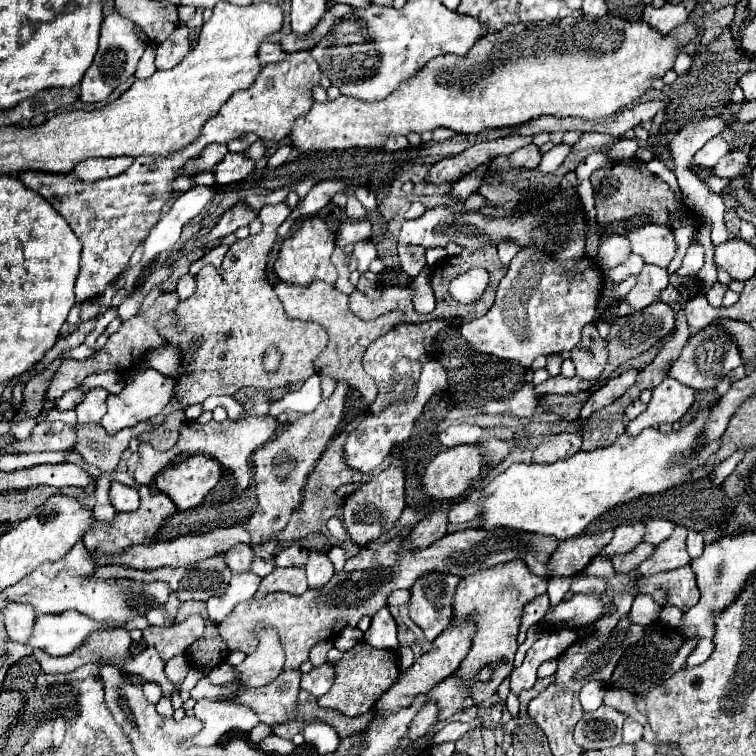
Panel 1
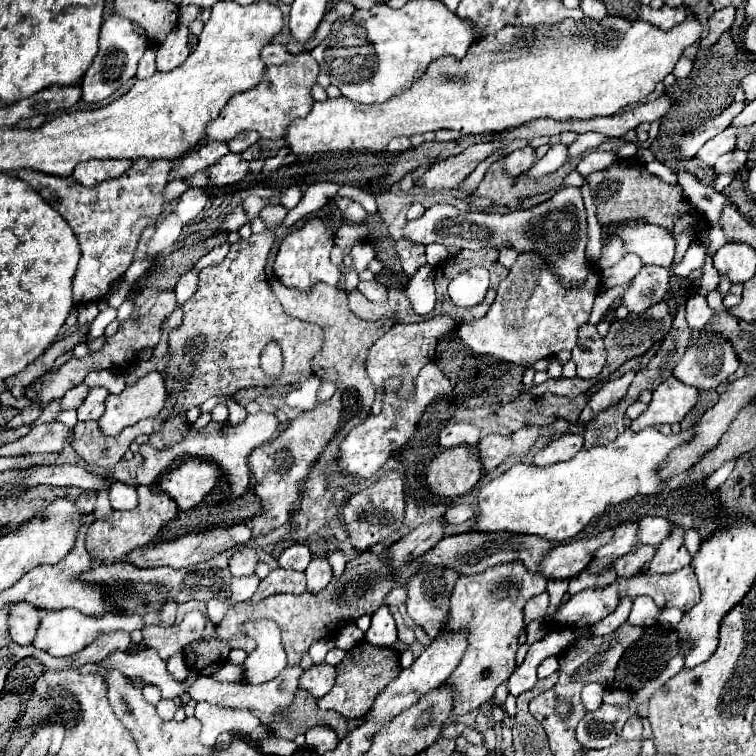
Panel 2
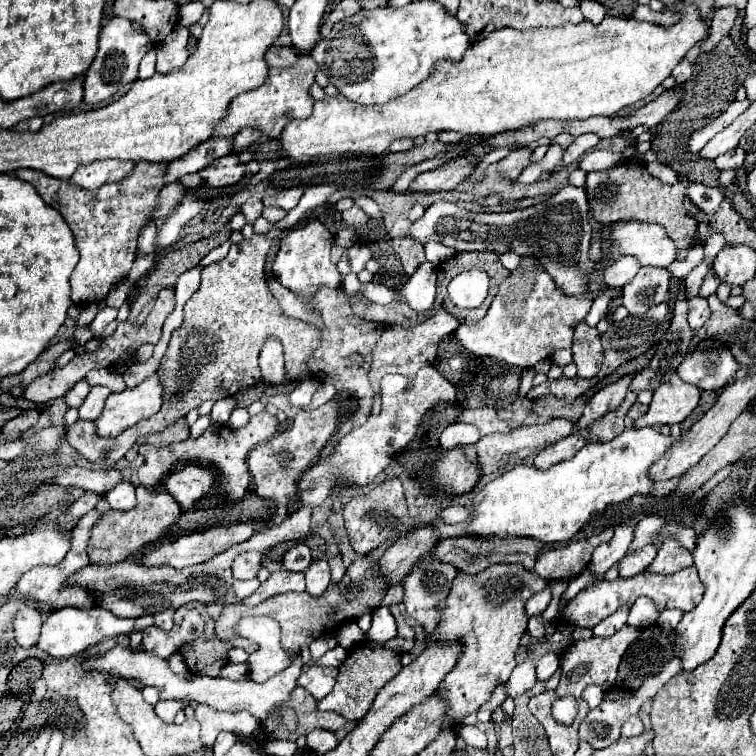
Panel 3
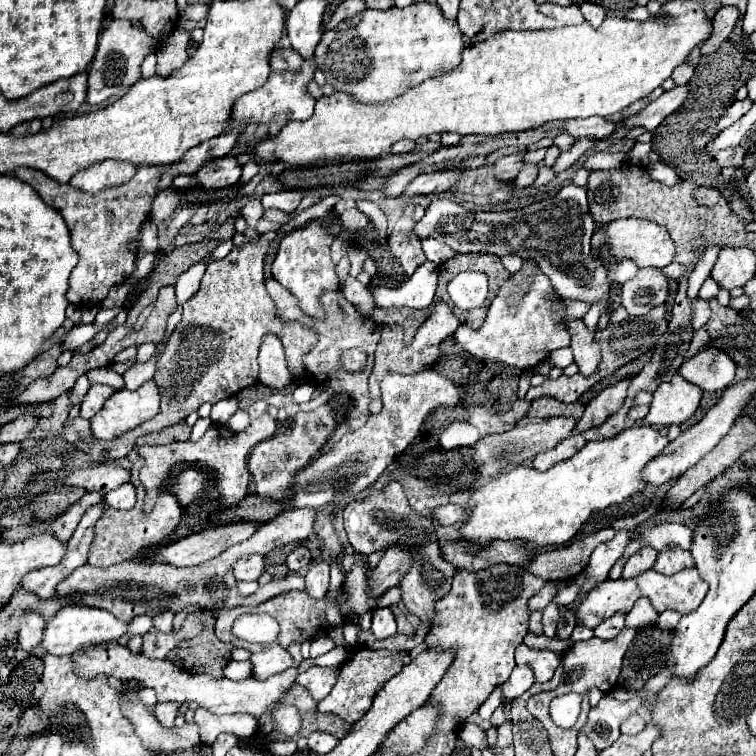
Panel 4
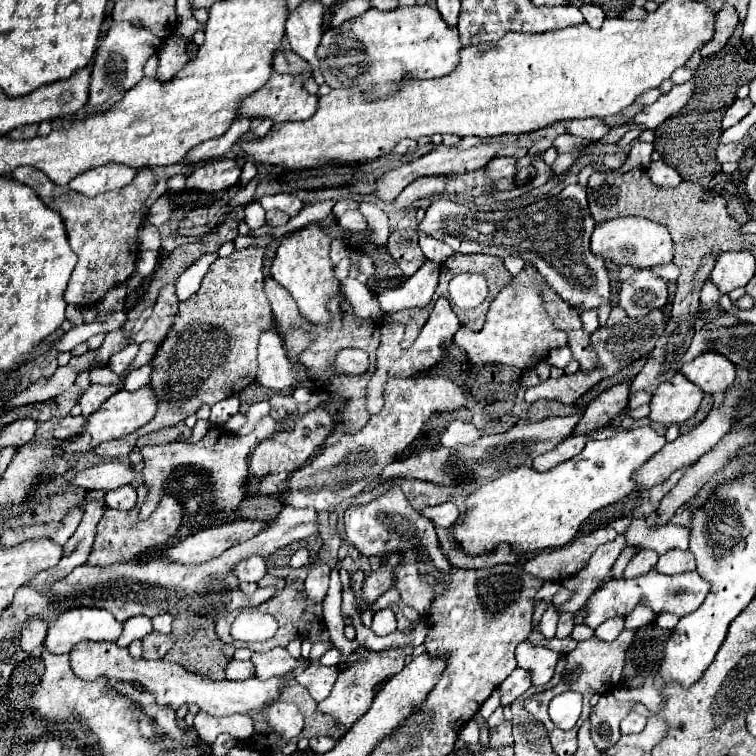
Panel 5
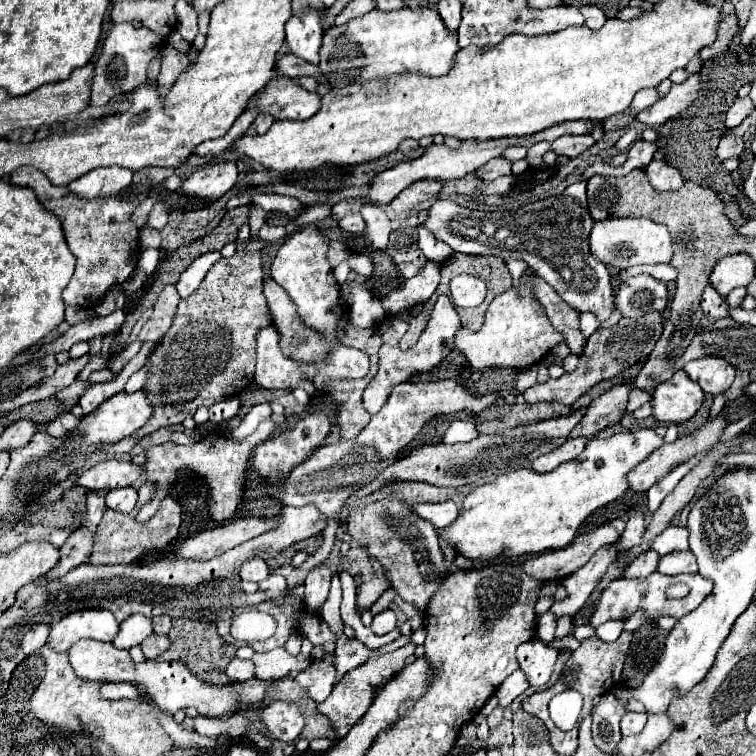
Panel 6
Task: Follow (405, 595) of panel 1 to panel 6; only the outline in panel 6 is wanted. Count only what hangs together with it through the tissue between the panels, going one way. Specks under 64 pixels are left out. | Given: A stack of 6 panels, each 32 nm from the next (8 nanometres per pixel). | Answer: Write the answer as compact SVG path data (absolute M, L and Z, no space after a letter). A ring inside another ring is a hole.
M390 588L390 590L386 590L374 604L372 604L372 608L370 608L370 612L372 614L378 614L378 612L382 612L382 610L386 610L394 600L396 600L396 596L398 596L398 592L394 590L394 588Z

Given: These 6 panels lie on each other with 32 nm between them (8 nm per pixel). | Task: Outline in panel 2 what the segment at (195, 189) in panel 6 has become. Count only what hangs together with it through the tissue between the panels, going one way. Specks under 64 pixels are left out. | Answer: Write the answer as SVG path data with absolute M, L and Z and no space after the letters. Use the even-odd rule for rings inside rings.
M226 154L220 158L214 166L206 170L206 174L212 178L214 186L230 186L240 182L250 172L250 162L242 160L240 154Z

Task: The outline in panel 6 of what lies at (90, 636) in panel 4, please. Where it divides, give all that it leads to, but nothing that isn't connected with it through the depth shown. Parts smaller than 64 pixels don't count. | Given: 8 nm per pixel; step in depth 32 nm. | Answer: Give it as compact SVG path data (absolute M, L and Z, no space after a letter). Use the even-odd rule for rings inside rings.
M76 610L50 624L48 646L54 652L68 652L82 638L110 642L120 632L120 624L108 610Z

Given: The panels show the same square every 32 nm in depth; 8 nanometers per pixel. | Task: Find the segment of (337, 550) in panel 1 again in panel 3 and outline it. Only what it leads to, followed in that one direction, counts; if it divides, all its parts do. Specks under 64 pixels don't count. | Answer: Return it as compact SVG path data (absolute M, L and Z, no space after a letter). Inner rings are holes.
M334 554L330 560L328 560L330 568L332 568L332 582L338 582L344 572L346 572L346 566L344 566L344 560L342 560L342 554Z

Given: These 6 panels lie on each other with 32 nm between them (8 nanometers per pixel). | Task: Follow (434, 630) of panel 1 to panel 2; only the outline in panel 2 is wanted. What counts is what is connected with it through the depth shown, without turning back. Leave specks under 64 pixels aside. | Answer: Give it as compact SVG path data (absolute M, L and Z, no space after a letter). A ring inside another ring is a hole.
M424 568L408 584L408 616L424 628L428 638L436 638L448 616L448 600L454 590L458 574L452 570Z

